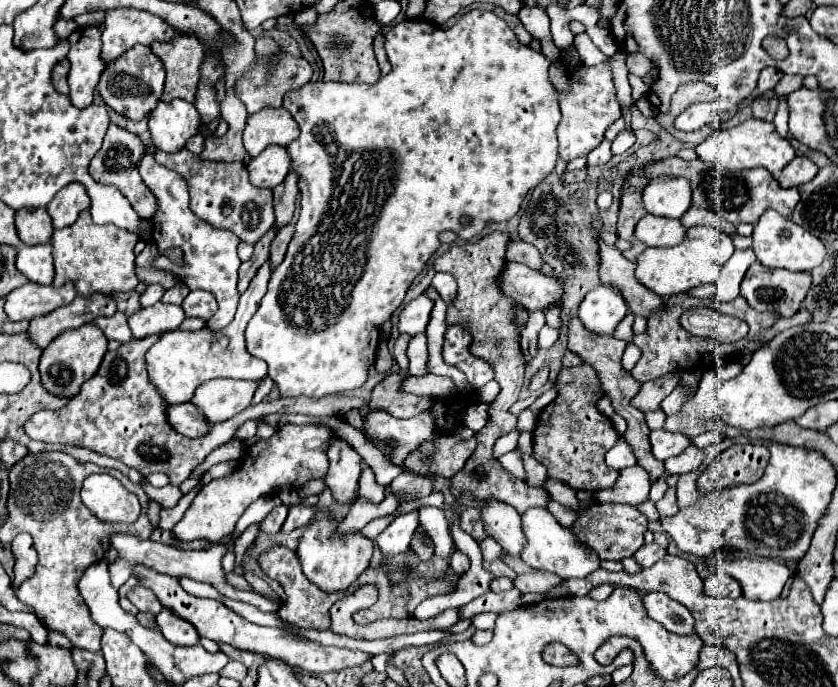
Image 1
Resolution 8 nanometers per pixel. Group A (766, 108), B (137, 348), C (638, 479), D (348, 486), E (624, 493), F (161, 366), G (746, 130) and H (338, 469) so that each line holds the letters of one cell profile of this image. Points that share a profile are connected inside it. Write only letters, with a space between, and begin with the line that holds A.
A
B
C E
D H
F
G

